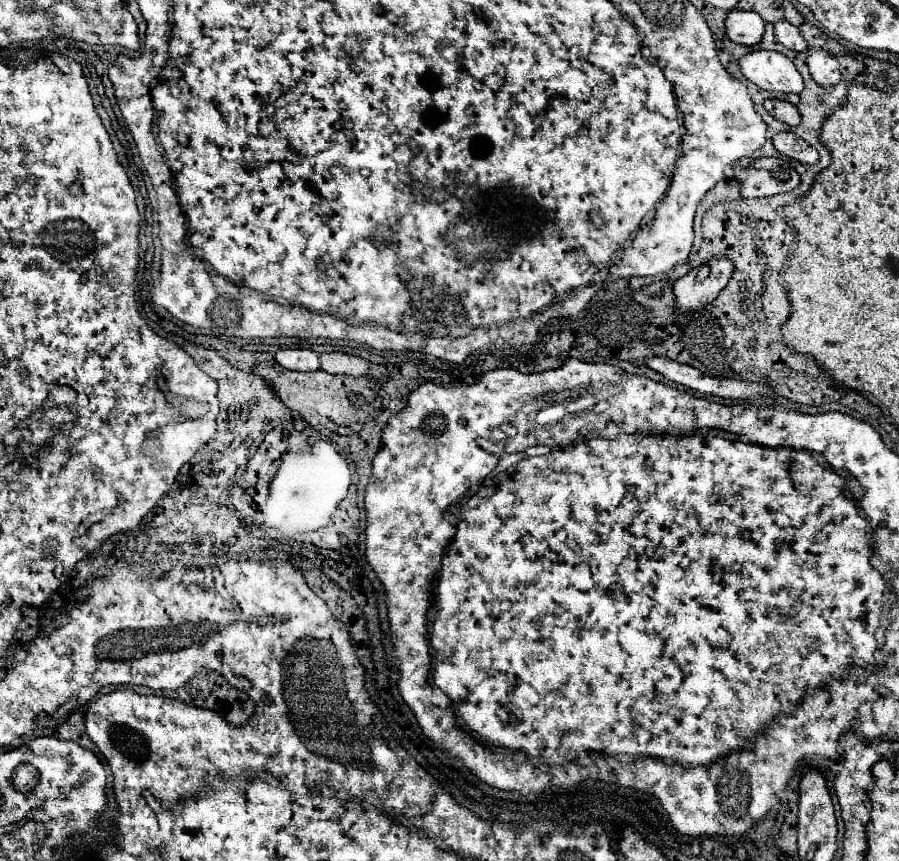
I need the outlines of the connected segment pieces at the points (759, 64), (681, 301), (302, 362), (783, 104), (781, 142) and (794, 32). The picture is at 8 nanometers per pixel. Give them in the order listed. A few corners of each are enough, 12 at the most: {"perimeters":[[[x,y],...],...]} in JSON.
{"perimeters":[[[778,51],[740,59],[742,75],[760,89],[802,93],[794,63]],[[716,255],[674,283],[678,311],[710,305],[734,263]],[[282,349],[276,361],[290,371],[318,371],[310,349]],[[766,99],[764,109],[778,121],[796,127],[798,109],[788,101]],[[790,131],[774,135],[782,155],[816,163],[818,151]],[[788,21],[774,25],[776,39],[792,51],[806,51],[800,31]]]}

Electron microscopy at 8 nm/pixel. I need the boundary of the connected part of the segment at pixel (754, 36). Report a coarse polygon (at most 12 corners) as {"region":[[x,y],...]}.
{"region":[[732,9],[726,35],[740,45],[762,39],[764,21],[756,11]]}

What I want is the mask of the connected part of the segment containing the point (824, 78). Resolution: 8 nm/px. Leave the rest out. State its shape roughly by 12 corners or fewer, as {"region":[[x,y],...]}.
{"region":[[822,49],[808,51],[812,79],[822,87],[840,81],[838,61]]}

